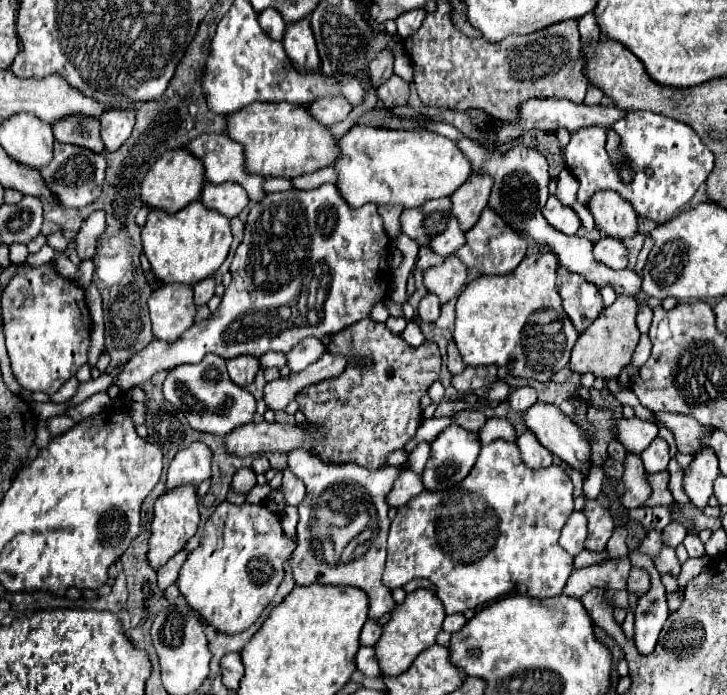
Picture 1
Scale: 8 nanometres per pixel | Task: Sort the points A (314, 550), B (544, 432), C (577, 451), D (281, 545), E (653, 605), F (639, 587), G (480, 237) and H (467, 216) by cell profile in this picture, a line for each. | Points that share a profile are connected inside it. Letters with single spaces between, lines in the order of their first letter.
A
B C
D
E
F
G
H

